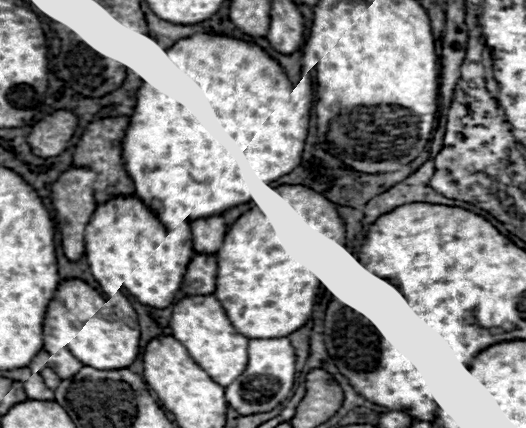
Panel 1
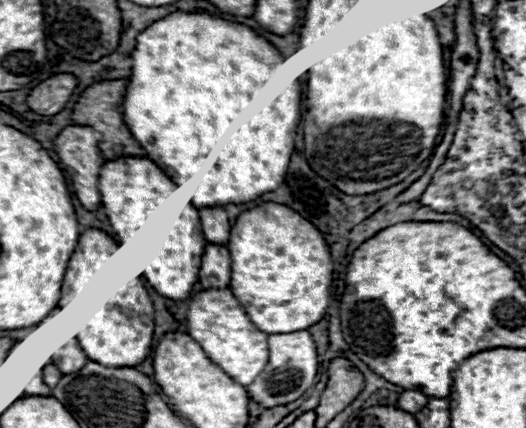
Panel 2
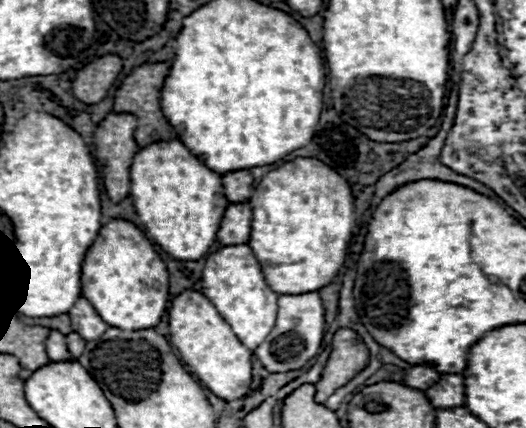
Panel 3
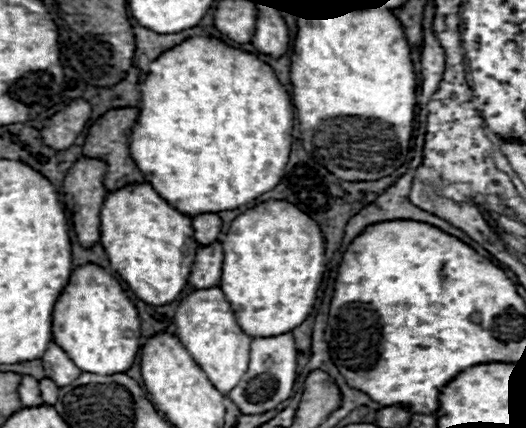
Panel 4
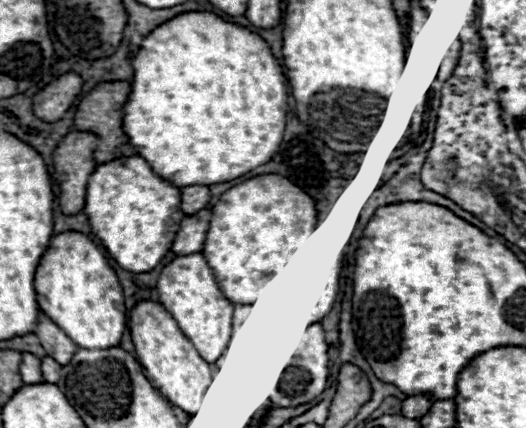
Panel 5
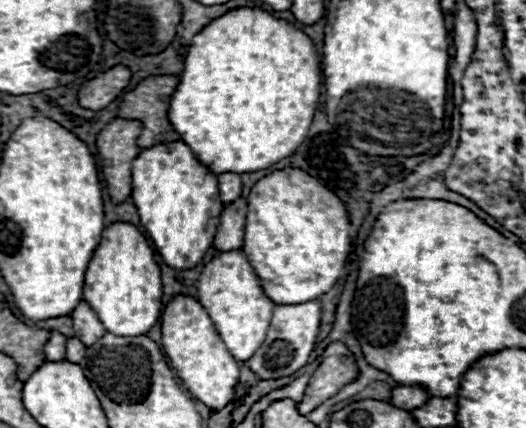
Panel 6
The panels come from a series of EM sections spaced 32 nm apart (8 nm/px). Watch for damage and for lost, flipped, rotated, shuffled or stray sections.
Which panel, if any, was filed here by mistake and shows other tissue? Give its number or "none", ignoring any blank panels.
none

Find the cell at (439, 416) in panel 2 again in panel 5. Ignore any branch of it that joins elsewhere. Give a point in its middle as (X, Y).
(442, 416)

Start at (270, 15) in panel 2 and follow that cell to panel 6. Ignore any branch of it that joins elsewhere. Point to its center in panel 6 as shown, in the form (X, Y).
(309, 5)

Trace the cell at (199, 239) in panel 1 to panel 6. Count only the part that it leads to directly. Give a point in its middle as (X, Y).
(231, 185)

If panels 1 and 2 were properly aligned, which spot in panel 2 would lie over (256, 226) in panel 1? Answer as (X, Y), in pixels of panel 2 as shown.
(259, 228)

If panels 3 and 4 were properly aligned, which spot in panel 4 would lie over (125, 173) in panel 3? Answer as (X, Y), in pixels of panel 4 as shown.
(96, 219)

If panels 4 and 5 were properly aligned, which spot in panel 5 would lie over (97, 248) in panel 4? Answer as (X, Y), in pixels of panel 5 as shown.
(80, 219)

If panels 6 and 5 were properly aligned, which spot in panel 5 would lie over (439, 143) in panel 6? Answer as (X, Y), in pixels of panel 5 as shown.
(415, 144)

